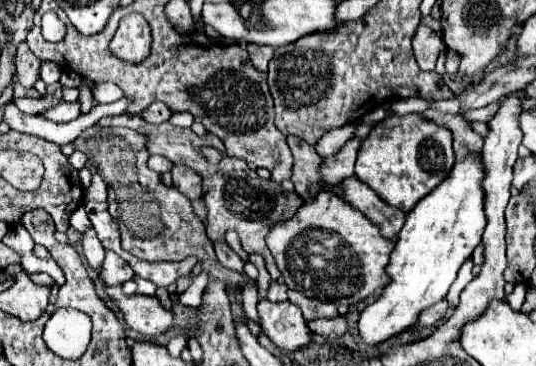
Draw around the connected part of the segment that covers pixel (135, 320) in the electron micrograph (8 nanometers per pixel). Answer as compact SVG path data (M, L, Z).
M108 287L106 295L122 311L126 325L142 335L156 337L172 327L172 313L164 309L156 297L140 293L126 295L122 293L122 287Z

